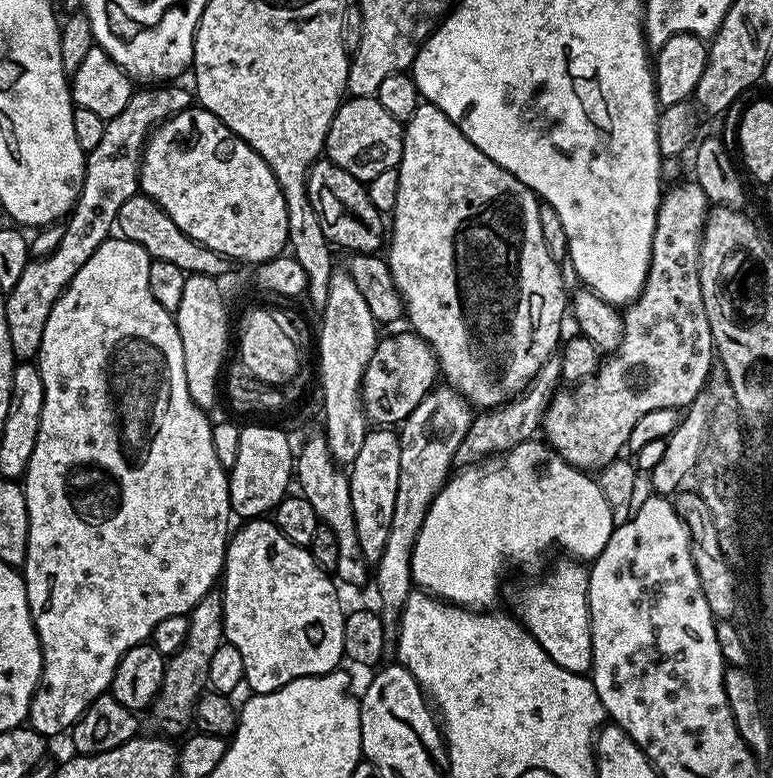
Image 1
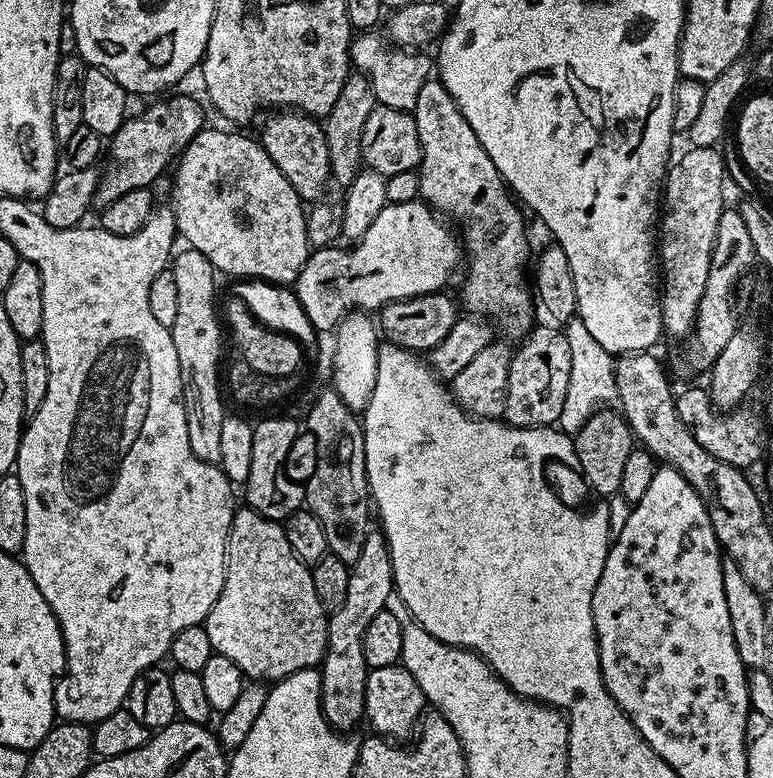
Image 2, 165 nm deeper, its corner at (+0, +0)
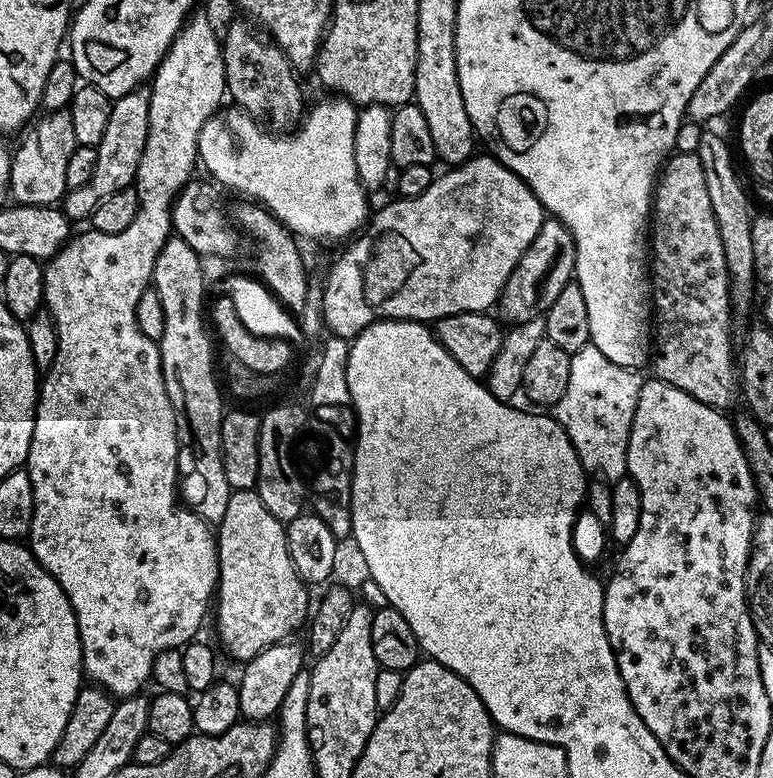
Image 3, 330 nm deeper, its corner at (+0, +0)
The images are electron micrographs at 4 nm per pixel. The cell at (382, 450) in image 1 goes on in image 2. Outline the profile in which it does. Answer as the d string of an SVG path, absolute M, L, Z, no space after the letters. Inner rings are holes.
M368 531L366 542L358 554L358 562L349 567L348 573L350 582L346 586L346 599L338 611L329 615L328 649L319 665L320 705L328 725L341 734L347 733L347 728L352 728L359 720L365 719L366 678L370 669L366 654L362 654L362 637L373 618L385 611L386 598L390 598L394 591L394 570L383 531Z

